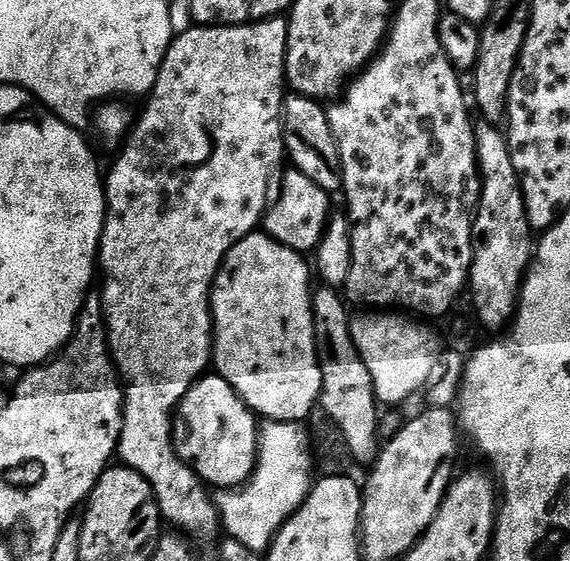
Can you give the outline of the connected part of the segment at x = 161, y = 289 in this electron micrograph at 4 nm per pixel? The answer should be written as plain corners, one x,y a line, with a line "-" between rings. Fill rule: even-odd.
272,18
270,20
256,20
254,24
229,24
226,26
192,26
187,32
176,35
172,39
170,46
167,48
165,58
159,67
159,73
155,79
155,85
151,87
149,95
146,97
145,103
147,105
143,108
143,117
134,121
133,127
126,137
125,145
127,149
120,154
115,160
115,165
111,168
111,173
106,173
105,176
105,191
107,193
107,221
103,224
103,237
99,240
99,254
97,257
98,267
101,269
101,280
103,276
103,292
101,291
101,307
105,317
105,325
107,327
107,346
111,349
111,358
115,362
115,367
120,377
125,378
125,387
123,390
123,429
119,435
119,450
117,453
118,459
122,461
126,467
132,468
134,472
139,472
149,482
149,486
155,495
155,501
159,504
159,515
164,521
167,520
180,533
188,532
195,540
207,540
216,531
221,528
221,521
219,518
218,509
213,503
213,496
205,487
202,480
199,479
194,468
187,467
178,456
175,455
175,446
173,443
173,413
179,407
179,401
183,400
185,394
194,386
195,381
200,379
208,371
209,365
213,360
213,325
211,323
211,290
215,282
215,276
219,272
219,267
223,265
224,258
229,254
229,250
233,246
237,246
237,242
241,242
241,238
251,235
262,225
264,215
269,207
269,197
271,192
271,179
280,175
281,169
285,164
285,149
283,147
283,102
285,99
285,73
287,71
287,20
283,18

